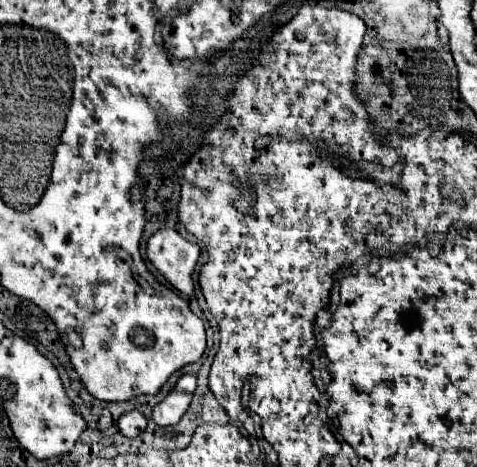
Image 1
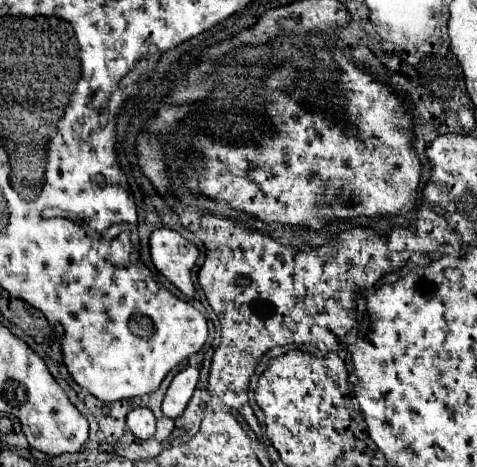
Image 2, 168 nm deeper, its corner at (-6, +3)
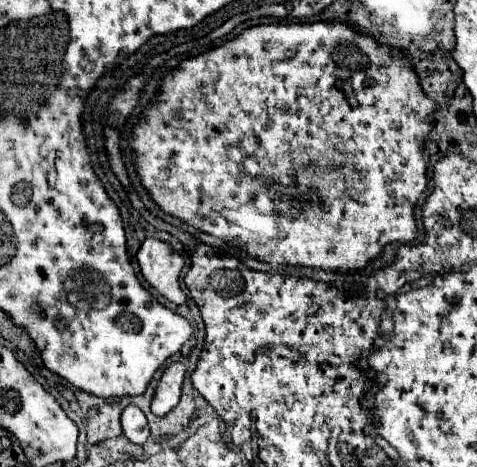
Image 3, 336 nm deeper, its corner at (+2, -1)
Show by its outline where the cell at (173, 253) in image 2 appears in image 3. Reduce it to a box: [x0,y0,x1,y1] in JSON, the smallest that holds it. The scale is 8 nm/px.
[136,238,186,304]

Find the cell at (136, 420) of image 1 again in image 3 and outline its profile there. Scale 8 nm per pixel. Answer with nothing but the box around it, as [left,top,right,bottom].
[122,404,150,444]

